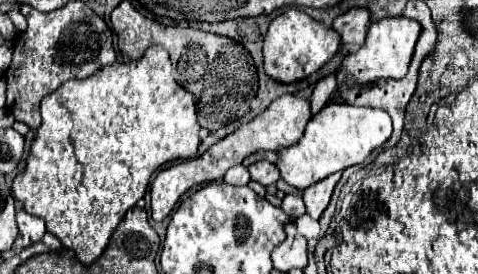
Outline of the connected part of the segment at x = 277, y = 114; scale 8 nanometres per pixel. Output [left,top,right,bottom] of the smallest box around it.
[151,95,311,221]

